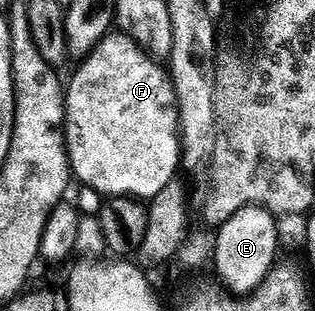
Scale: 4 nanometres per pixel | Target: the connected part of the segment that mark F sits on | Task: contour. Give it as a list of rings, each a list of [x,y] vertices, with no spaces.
[[[124,32],[110,33],[104,38],[88,58],[80,63],[77,75],[67,82],[67,93],[65,95],[65,146],[69,149],[69,165],[76,181],[82,187],[95,189],[102,196],[116,196],[118,198],[136,198],[138,200],[152,200],[157,193],[162,192],[169,182],[178,177],[181,165],[181,139],[179,137],[179,115],[177,113],[177,93],[173,91],[170,75],[160,67],[146,51],[142,50],[132,38],[128,38]]]

